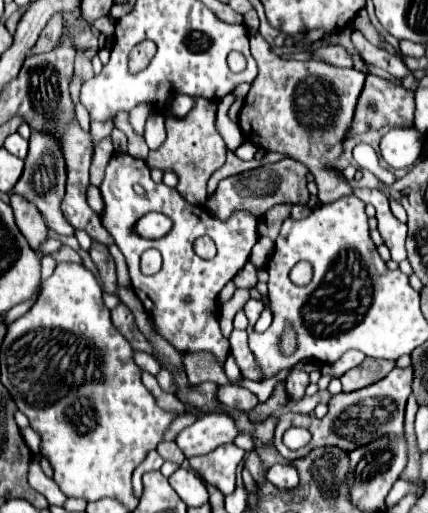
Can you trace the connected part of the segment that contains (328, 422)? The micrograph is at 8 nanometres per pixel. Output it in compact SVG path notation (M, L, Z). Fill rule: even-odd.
M394 368L386 378L382 378L380 382L368 386L368 388L360 388L356 392L350 394L336 394L330 404L328 404L328 414L320 420L316 420L314 416L304 416L304 414L282 414L276 426L276 436L274 436L274 446L276 450L288 458L300 458L306 456L310 450L318 448L318 446L340 446L342 450L354 450L358 446L364 446L380 436L386 434L400 434L404 432L404 406L408 396L412 394L412 368ZM298 426L298 428L306 428L312 434L312 440L300 448L300 450L290 450L284 446L282 436L288 428Z

